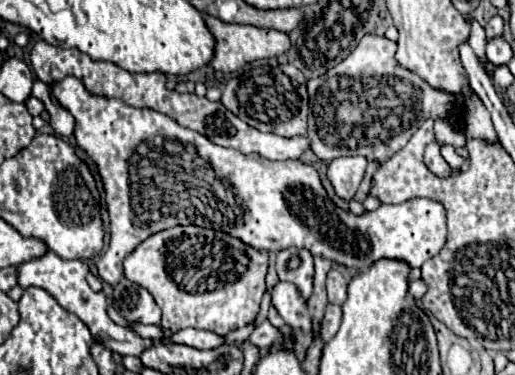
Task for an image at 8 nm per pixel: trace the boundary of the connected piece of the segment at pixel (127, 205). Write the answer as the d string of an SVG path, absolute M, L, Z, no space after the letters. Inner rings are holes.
M67 76L51 84L51 96L73 114L75 118L75 140L77 146L97 164L99 176L105 188L107 212L111 218L111 240L105 254L97 262L99 278L115 286L123 278L123 260L143 242L147 236L173 228L195 224L201 228L223 230L245 244L279 252L289 246L307 248L315 256L325 256L337 264L365 270L379 258L399 258L411 268L421 268L431 256L437 256L447 242L447 222L443 204L429 198L413 198L403 204L381 204L375 212L355 216L337 208L325 188L321 186L319 174L311 164L299 160L273 162L259 154L247 156L231 148L217 146L205 136L191 128L183 128L169 116L151 108L133 108L119 98L91 94L85 84Z

